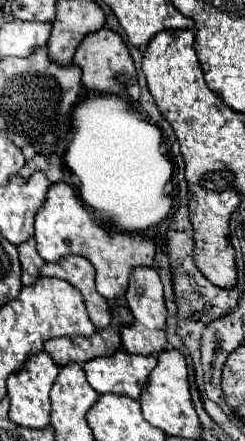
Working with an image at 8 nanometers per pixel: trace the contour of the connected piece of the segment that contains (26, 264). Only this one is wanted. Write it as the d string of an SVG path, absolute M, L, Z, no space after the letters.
M34 238L18 244L18 252L20 252L20 264L22 264L22 284L30 286L40 276L40 266L44 266L44 260L40 258L34 246Z

